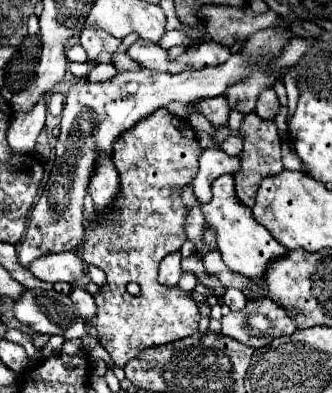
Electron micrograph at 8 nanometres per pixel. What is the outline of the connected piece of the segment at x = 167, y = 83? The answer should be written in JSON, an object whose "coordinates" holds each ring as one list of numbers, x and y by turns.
{"coordinates":[[240,52,232,54,224,64,202,68,202,70,184,70,180,74,166,74,156,70,138,70,138,72,118,72,108,82,78,82,66,94,62,110,62,132,56,144,56,160,50,170,50,178,42,190,42,196,34,210,30,212,26,238,20,244,18,264,30,268,30,264,46,254,75,250,84,242,84,196,92,174,96,172,98,152,112,156,114,144,118,138,136,126,142,118,150,116,158,108,168,106,170,102,190,104,198,98,222,96,226,88,234,82,242,82,250,76,254,62,246,60]]}

